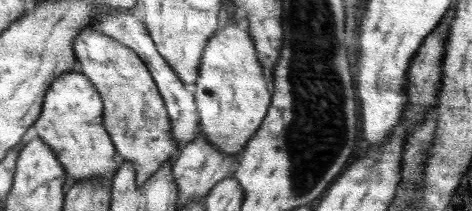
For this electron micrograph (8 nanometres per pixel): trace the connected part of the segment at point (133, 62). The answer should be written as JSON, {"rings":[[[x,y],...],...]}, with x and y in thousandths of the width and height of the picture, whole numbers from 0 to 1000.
{"rings":[[[193,128],[169,147],[155,237],[163,318],[212,441],[218,588],[239,668],[244,716],[286,791],[286,863],[303,872],[350,763],[369,754],[379,720],[324,355],[286,242]]]}

